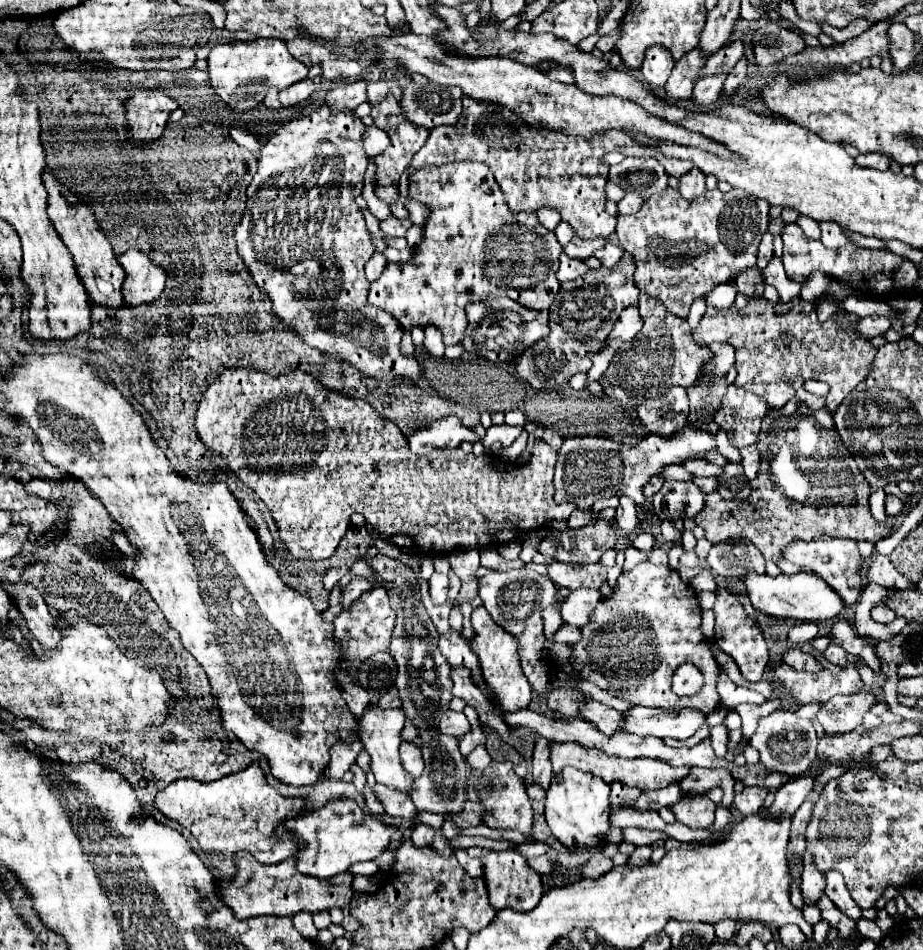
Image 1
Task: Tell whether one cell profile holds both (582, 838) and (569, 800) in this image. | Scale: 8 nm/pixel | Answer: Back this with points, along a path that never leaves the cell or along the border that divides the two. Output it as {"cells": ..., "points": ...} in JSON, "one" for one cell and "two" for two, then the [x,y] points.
{"cells":"one","points":[[584,836]]}

